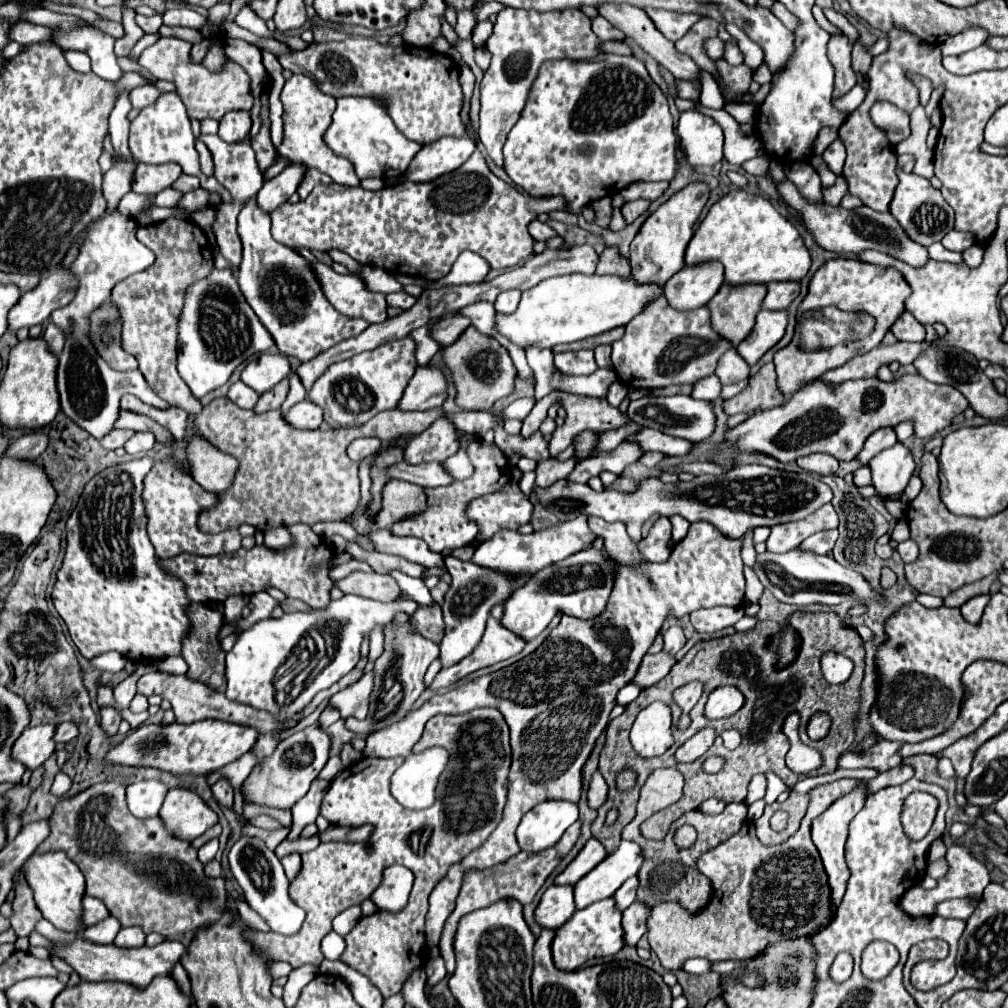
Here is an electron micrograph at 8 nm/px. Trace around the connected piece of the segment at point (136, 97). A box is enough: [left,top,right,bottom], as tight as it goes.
[130,86,160,108]

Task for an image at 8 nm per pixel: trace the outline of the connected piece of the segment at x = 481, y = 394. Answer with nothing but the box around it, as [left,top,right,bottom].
[442,328,516,410]

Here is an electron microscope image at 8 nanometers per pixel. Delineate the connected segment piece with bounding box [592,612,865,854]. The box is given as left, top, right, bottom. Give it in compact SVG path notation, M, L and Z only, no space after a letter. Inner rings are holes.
M796 612L794 616L792 616L792 626L794 626L794 630L800 634L800 648L798 648L798 656L788 664L788 666L784 666L784 668L776 668L774 664L776 664L776 636L778 636L778 630L780 630L780 626L776 624L776 622L772 622L772 620L768 620L768 622L758 622L756 624L756 628L752 628L752 630L748 630L748 632L738 632L738 634L732 634L732 636L722 636L722 638L714 638L714 640L706 640L706 642L698 642L694 648L690 648L688 652L686 652L686 656L682 658L682 660L678 660L674 666L672 666L672 670L668 672L668 676L664 678L664 680L660 680L658 684L654 684L652 688L644 688L642 692L640 692L640 696L634 700L634 702L630 702L628 706L626 706L626 710L624 710L624 714L622 716L618 716L618 718L614 718L610 724L608 724L608 728L606 728L606 742L604 742L604 748L602 748L602 752L600 752L600 772L602 772L602 776L606 778L606 784L608 784L608 800L598 808L598 816L596 816L596 820L592 822L592 836L594 838L598 838L602 844L604 844L604 848L606 848L606 852L608 854L612 854L616 848L618 848L618 844L620 844L620 832L622 832L622 828L634 818L634 814L636 814L636 802L638 802L638 792L640 792L640 788L642 788L642 784L646 782L646 778L652 774L652 770L656 770L656 768L664 768L664 766L672 766L672 768L676 768L676 770L680 770L682 774L684 774L684 794L682 794L682 798L676 802L676 804L672 804L672 806L668 806L668 808L664 808L664 810L660 810L660 812L656 812L656 814L652 814L650 818L648 818L648 840L662 840L664 836L666 836L666 832L668 832L668 828L670 828L670 824L680 816L680 814L684 814L684 812L688 812L688 810L696 810L698 808L698 804L700 804L700 800L706 800L706 798L718 798L718 800L724 800L726 804L730 804L730 802L744 802L744 798L746 798L746 786L748 786L748 782L750 782L750 778L754 776L754 774L758 774L758 772L762 772L762 774L766 774L766 772L774 772L774 774L778 774L784 782L788 782L788 784L794 784L796 780L800 780L802 776L800 774L794 774L792 770L788 770L788 766L786 766L786 762L784 762L784 758L786 758L786 752L790 750L790 742L788 742L788 738L782 734L782 722L784 722L784 718L790 714L790 712L798 712L800 716L802 716L802 722L800 722L800 740L810 740L808 738L808 734L806 734L806 726L808 726L808 720L814 716L814 714L818 714L818 712L826 712L828 716L830 716L830 720L832 720L832 726L830 726L830 732L828 732L828 736L826 738L822 738L822 740L818 740L818 742L814 742L814 740L810 740L808 742L808 746L812 746L812 748L816 748L820 754L822 754L822 766L820 768L816 768L814 772L810 772L810 776L812 774L826 774L826 772L834 772L836 770L836 760L838 760L838 756L842 754L842 752L846 752L846 750L850 750L852 748L852 738L854 738L854 720L856 720L856 712L858 712L858 686L860 686L860 680L862 680L862 670L864 670L865 662L864 662L864 646L862 646L862 638L852 630L852 628L848 628L834 612L820 612L820 614L812 614L812 612ZM828 650L834 650L834 652L840 652L840 654L844 654L844 656L852 656L852 662L854 662L854 672L852 672L852 676L848 678L848 682L844 682L844 684L836 684L836 686L832 686L832 684L828 684L824 678L822 678L822 674L820 674L820 656L824 654L824 652L828 652ZM690 680L698 680L698 682L702 682L704 684L704 692L702 692L702 698L698 700L698 704L692 708L692 712L690 712L690 718L692 718L692 724L690 724L690 728L686 730L686 732L680 732L680 730L676 730L674 726L676 726L676 722L678 722L678 718L680 718L680 706L676 706L674 704L674 700L672 700L672 692L674 692L674 688L678 688L678 686L682 686L682 684L686 684L686 682L690 682ZM720 686L736 686L736 688L740 688L740 692L744 694L744 698L746 698L746 702L744 702L744 706L740 708L740 712L738 714L734 714L732 718L722 718L722 720L708 720L708 718L704 718L704 704L706 704L706 698L708 698L708 694L712 692L712 690L716 690L716 688L720 688ZM656 700L662 700L662 702L666 702L670 708L672 708L672 734L674 734L674 744L672 744L672 748L668 748L668 754L662 754L662 756L658 756L658 758L640 758L634 750L632 750L632 746L630 746L630 740L628 740L628 732L630 732L630 728L632 728L632 722L634 722L634 718L638 716L638 712L642 710L642 708L646 708L648 704L652 704L652 702L656 702ZM702 728L714 728L716 730L716 740L714 740L714 744L712 744L712 748L704 754L704 756L700 756L698 760L694 760L694 762L690 762L690 764L678 764L676 760L674 760L674 752L676 752L676 748L686 740L686 738L690 738L690 736L694 736L698 730L702 730ZM730 728L736 728L738 732L742 732L742 744L736 748L736 750L726 750L724 748L724 744L722 744L722 732L724 730L730 730ZM708 756L722 756L724 758L724 766L722 766L722 770L720 772L716 772L716 774L704 774L702 770L700 770L700 764L708 758ZM624 768L634 768L638 774L640 774L640 788L632 788L632 790L628 790L628 792L620 792L620 790L616 790L614 788L614 776L616 776L616 772L620 772L620 770L624 770ZM610 808L618 808L618 812L620 812L620 816L618 816L618 820L612 824L612 826L604 826L604 818L606 818L606 812L610 810Z

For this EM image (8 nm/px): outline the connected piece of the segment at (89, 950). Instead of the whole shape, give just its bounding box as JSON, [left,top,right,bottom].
[52,938,188,990]

